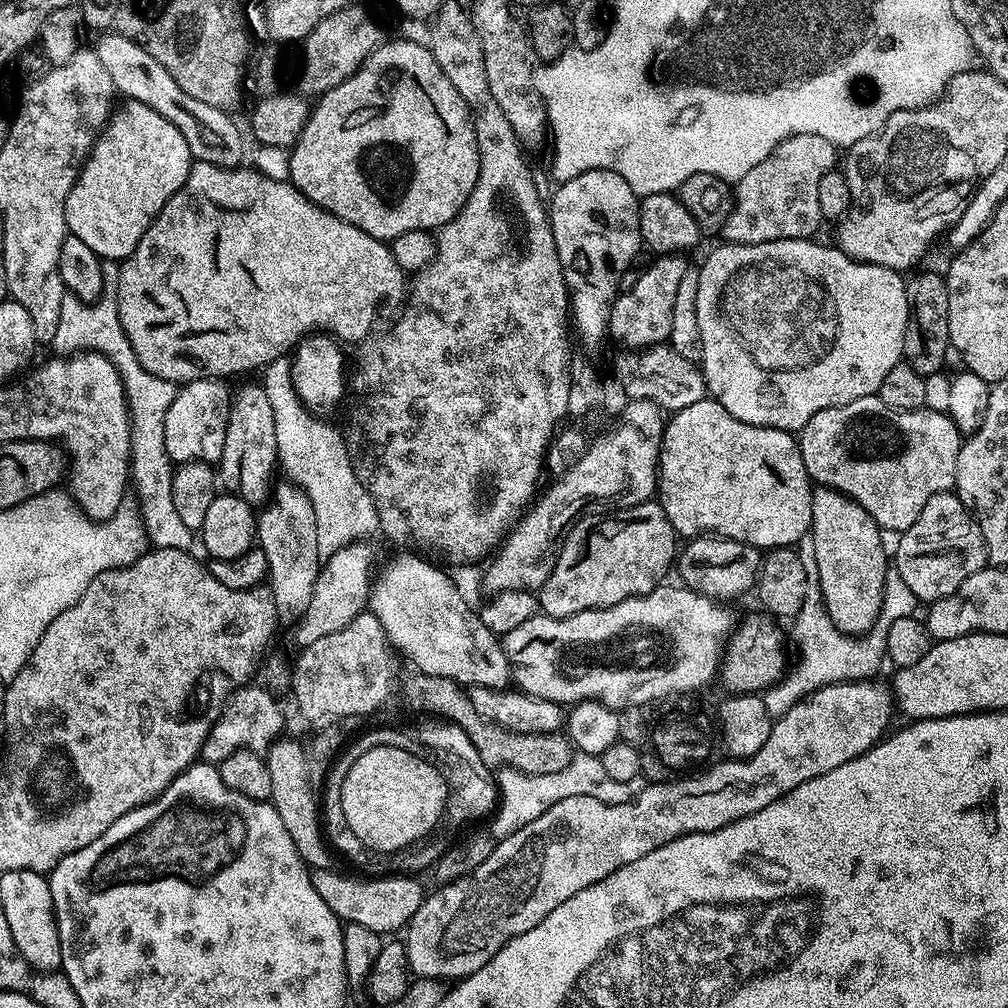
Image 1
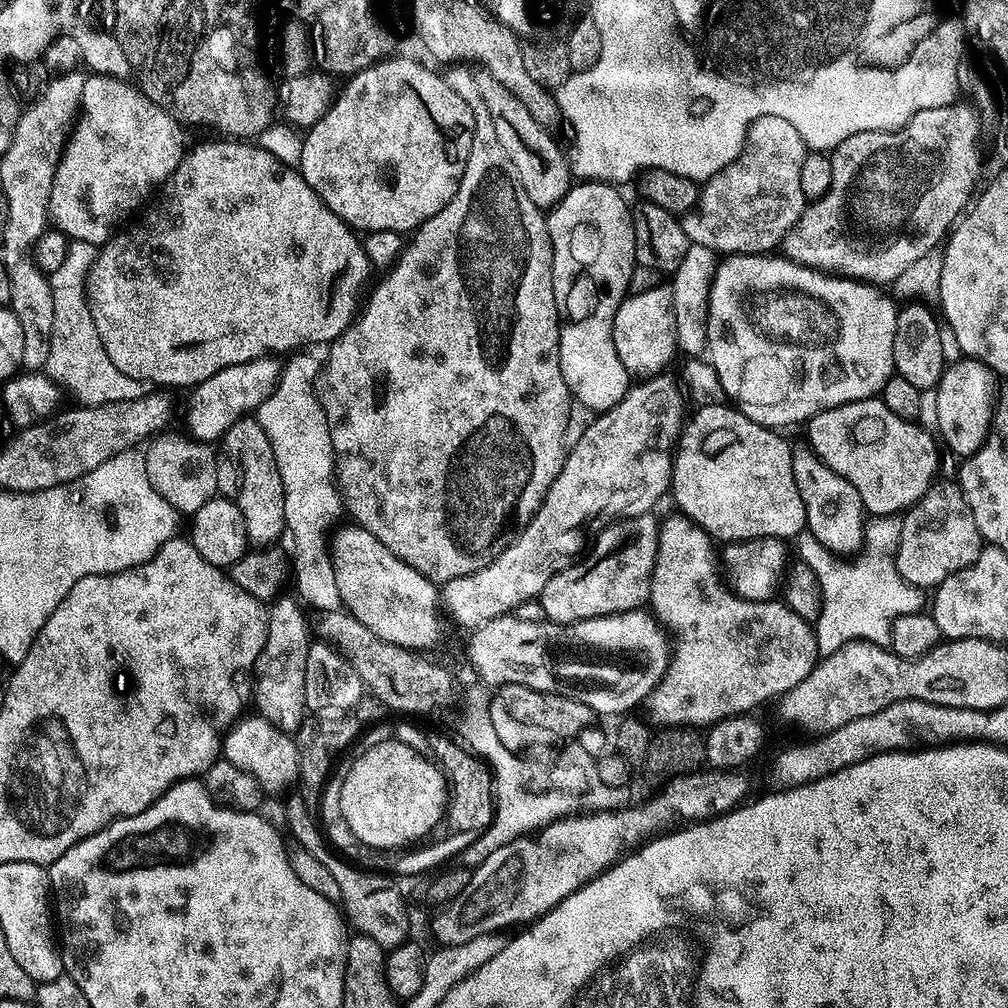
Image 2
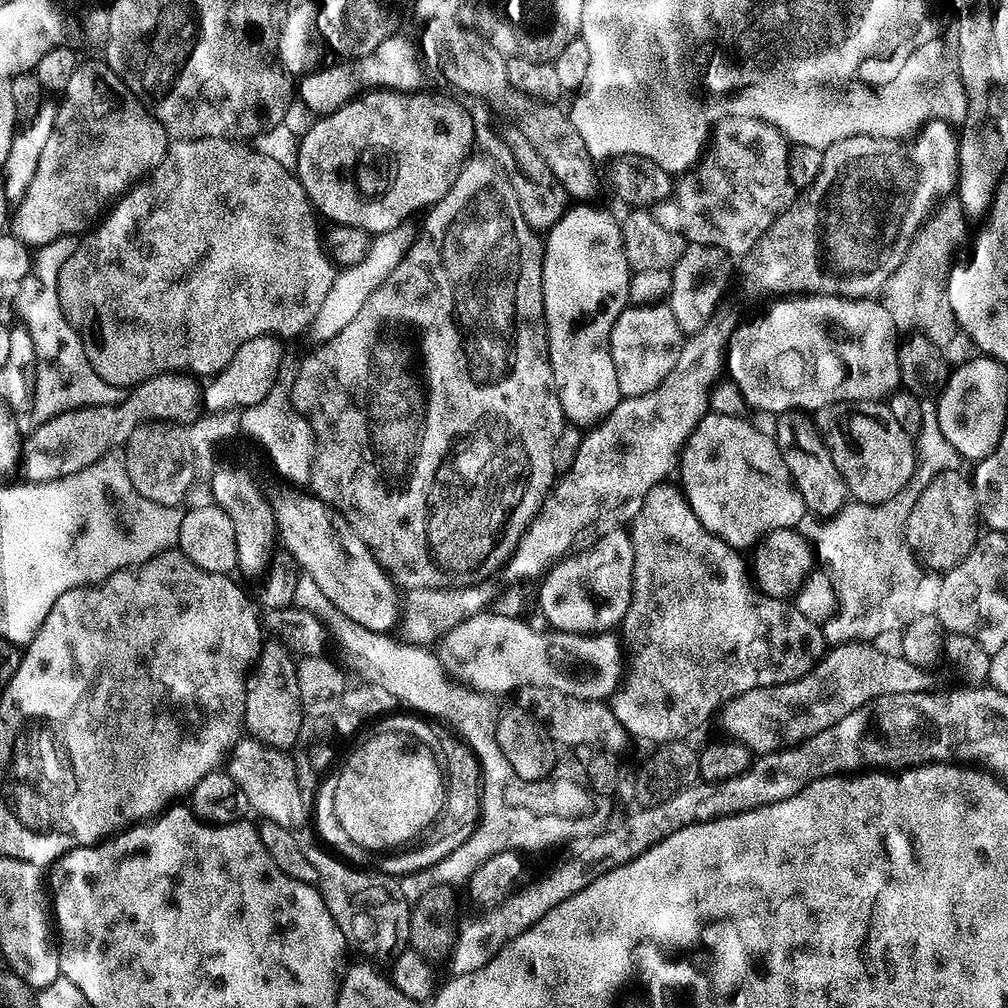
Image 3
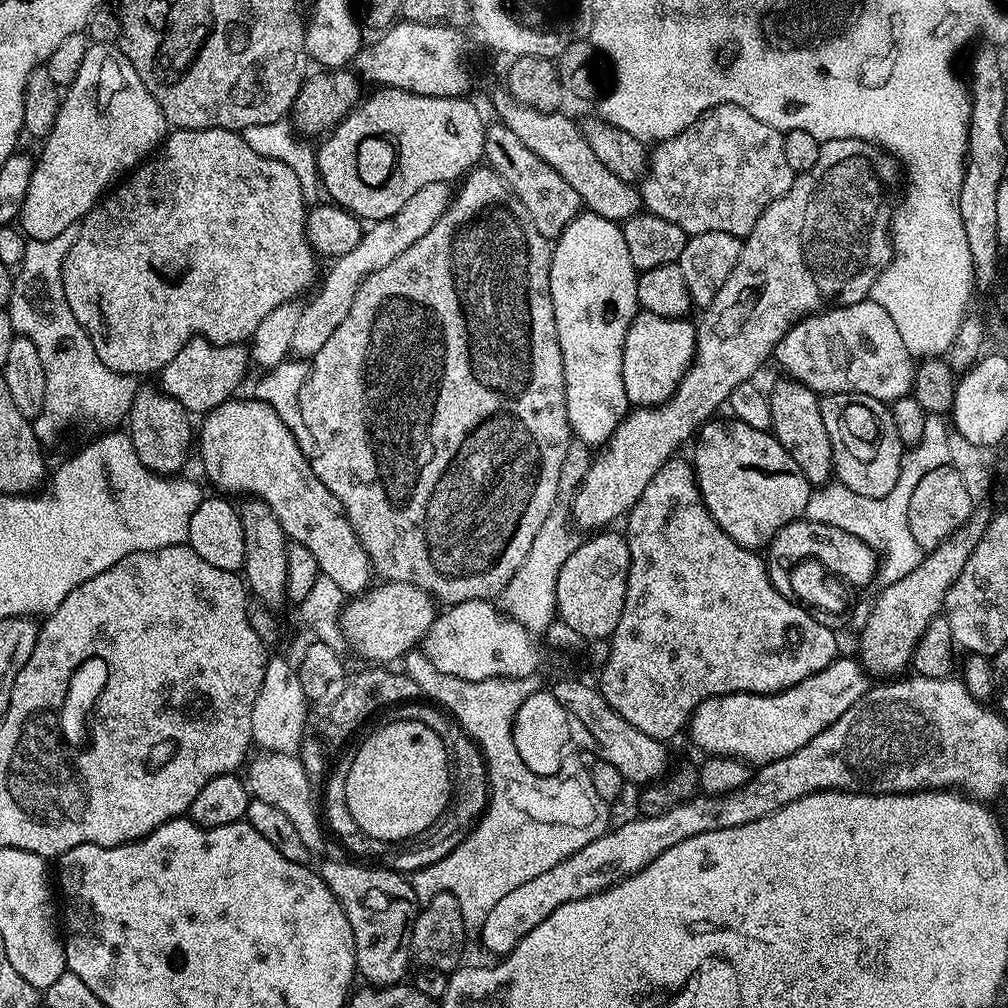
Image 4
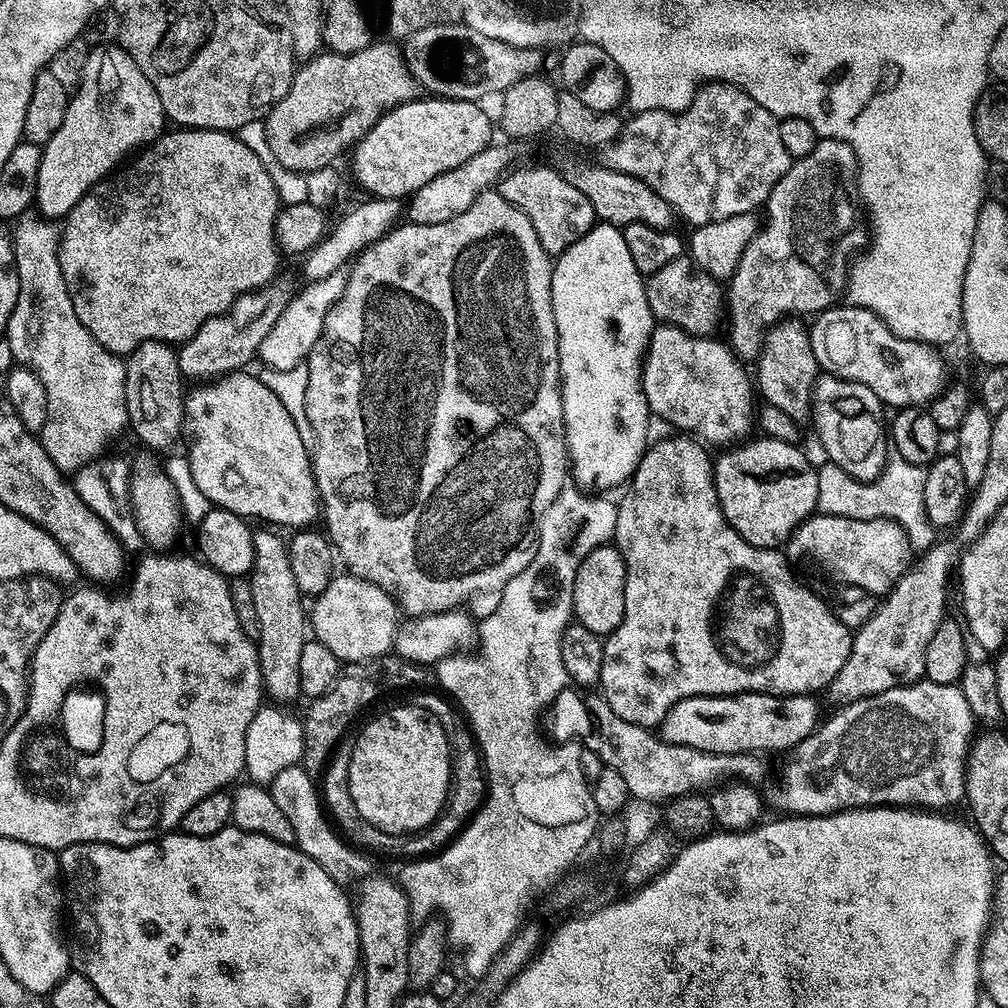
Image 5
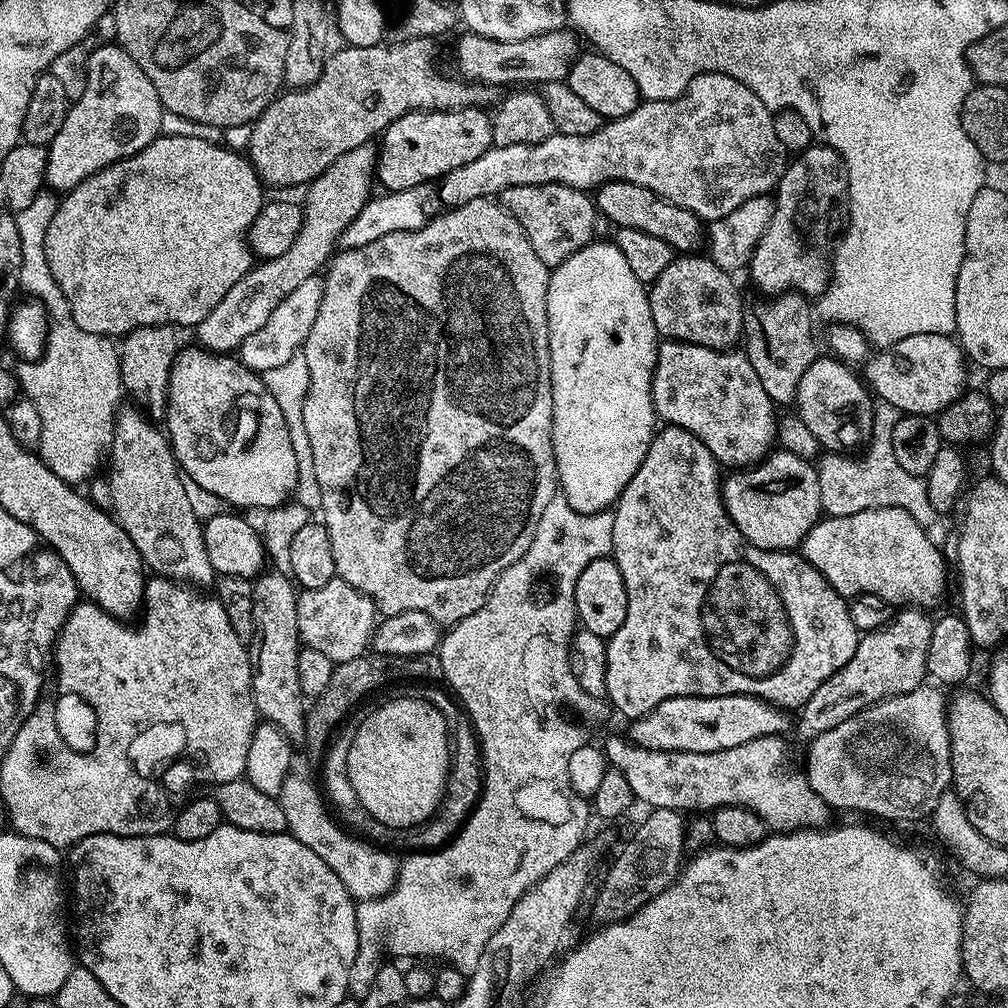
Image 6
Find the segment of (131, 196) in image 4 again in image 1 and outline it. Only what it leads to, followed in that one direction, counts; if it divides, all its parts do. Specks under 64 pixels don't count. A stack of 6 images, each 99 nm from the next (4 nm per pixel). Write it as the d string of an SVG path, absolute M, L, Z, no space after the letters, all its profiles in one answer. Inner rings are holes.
M210 162L193 163L190 174L186 178L186 182L179 188L175 194L166 202L166 206L162 206L160 213L154 218L154 222L146 230L146 234L142 234L142 238L138 242L138 246L134 246L134 250L119 265L120 273L116 276L116 292L114 291L114 299L116 301L116 313L120 319L120 326L124 331L125 338L129 342L129 346L133 350L138 362L142 364L144 369L150 374L154 374L158 378L166 378L171 384L183 386L194 382L195 380L214 380L217 378L229 378L228 376L236 376L239 372L252 372L263 369L270 362L274 362L280 356L288 356L295 349L301 340L305 340L313 334L327 334L337 341L353 340L359 342L369 335L372 322L376 318L376 307L379 306L380 300L384 300L387 296L392 296L400 287L403 286L404 280L406 284L406 274L398 266L398 262L394 262L389 245L383 240L375 240L370 234L366 234L362 230L358 230L358 226L348 224L342 218L338 218L334 214L330 214L325 208L318 207L314 202L310 202L310 198L302 195L293 184L288 180L275 180L274 178L266 178L257 172L251 166L241 166L238 168L223 168L222 166L214 166Z

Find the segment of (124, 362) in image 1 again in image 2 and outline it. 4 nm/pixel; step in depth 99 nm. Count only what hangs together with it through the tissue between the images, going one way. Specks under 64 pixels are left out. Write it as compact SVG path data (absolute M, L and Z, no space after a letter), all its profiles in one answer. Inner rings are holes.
M60 330L52 331L46 375L63 389L68 391L69 388L80 399L77 401L84 406L116 404L119 400L137 400L146 392L144 381L122 374L122 370L118 370L118 366L110 362L110 354L88 356L84 352L84 342L68 342L68 338L64 338Z

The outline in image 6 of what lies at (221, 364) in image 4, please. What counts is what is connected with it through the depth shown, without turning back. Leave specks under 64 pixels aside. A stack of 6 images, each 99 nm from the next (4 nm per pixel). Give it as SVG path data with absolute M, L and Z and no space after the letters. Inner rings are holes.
M375 143L354 146L354 150L346 150L346 154L338 157L317 180L307 185L305 192L308 193L305 194L304 200L302 199L304 217L302 226L298 230L298 238L294 238L286 254L257 263L252 271L247 272L238 282L234 282L234 286L230 286L226 298L222 298L222 302L218 302L218 306L214 306L214 310L210 310L210 314L206 314L206 318L202 318L202 322L195 325L194 340L199 347L217 354L235 353L242 346L242 342L246 342L246 338L254 334L254 330L260 330L266 324L266 318L274 314L278 302L282 302L282 298L286 298L290 290L302 286L306 278L317 275L331 261L340 243L340 235L344 233L346 226L350 226L350 222L354 222L354 218L358 218L362 206L366 206L369 202L370 193L373 191L372 180L374 184L376 176L377 155L378 148Z

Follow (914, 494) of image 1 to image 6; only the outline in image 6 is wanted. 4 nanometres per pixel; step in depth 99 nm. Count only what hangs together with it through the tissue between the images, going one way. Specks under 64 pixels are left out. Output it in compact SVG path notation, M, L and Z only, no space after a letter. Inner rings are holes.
M828 354L817 355L810 366L806 366L806 374L802 374L802 382L798 382L794 412L806 422L810 434L818 438L821 449L841 454L851 453L865 443L872 435L872 410L874 396L843 360L837 360Z

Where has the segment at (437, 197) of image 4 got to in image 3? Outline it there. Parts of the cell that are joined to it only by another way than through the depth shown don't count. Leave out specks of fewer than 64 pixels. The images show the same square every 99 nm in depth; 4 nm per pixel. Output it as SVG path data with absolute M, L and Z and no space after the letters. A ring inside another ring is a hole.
M411 223L400 224L394 230L375 233L372 239L372 249L368 251L366 258L362 262L350 264L343 267L336 276L336 281L330 286L326 294L326 302L322 302L322 310L318 310L318 318L312 323L311 333L316 334L317 341L323 342L337 336L349 322L354 322L358 310L362 310L366 298L390 278L394 266L402 262L402 258L410 250L413 240L416 239L418 232L415 227L411 228Z

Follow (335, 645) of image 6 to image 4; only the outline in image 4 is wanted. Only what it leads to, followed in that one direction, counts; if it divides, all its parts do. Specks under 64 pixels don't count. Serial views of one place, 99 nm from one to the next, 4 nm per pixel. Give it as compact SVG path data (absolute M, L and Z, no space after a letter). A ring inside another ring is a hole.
M387 582L377 583L367 590L353 595L340 609L339 624L351 651L354 650L360 655L365 656L368 662L392 662L388 660L399 661L408 655L423 641L430 626L436 620L438 615L438 604L433 597L428 595L426 590L418 586L410 586L410 582Z

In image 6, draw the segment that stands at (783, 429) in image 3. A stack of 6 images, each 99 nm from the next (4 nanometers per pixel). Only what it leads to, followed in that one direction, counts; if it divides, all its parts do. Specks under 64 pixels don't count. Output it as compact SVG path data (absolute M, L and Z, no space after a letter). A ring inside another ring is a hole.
M782 292L778 296L760 298L760 301L744 313L742 348L748 357L754 374L762 381L766 394L770 394L773 404L791 405L796 399L798 382L806 374L806 366L814 362L818 355L816 336L812 333L814 308L809 297L798 292Z

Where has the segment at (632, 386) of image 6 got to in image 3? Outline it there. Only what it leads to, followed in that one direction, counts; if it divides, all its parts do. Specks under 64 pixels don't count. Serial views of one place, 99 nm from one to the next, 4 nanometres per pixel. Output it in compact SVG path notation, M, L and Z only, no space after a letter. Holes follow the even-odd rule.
M572 206L564 213L552 228L546 233L544 245L544 265L542 266L542 298L544 299L544 321L548 324L548 353L550 354L550 366L552 367L552 383L555 384L557 392L560 394L562 410L565 417L571 423L581 426L592 426L611 414L621 402L621 394L618 390L618 374L614 370L614 358L610 358L610 330L614 322L618 322L618 314L629 307L628 291L633 271L628 267L626 250L624 249L624 239L620 233L621 221L615 220L608 212L603 212L600 208L588 208L592 206Z

